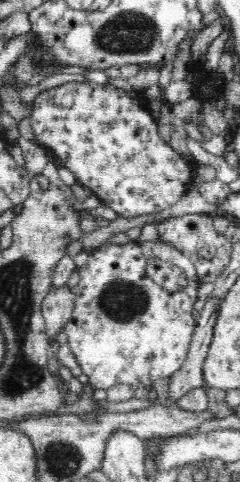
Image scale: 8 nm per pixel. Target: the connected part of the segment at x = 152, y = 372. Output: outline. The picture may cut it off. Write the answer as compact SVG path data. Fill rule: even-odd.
M158 238L127 244L100 244L100 247L89 253L87 261L79 268L80 281L71 288L75 297L74 307L64 333L68 335L67 343L78 365L90 377L90 383L96 389L108 389L118 383L150 387L155 379L169 378L182 367L197 323L194 320L194 303L198 299L196 289L199 285L196 273L192 260L176 246ZM150 257L163 259L182 268L186 273L187 286L172 293L158 286L146 275L146 261Z

